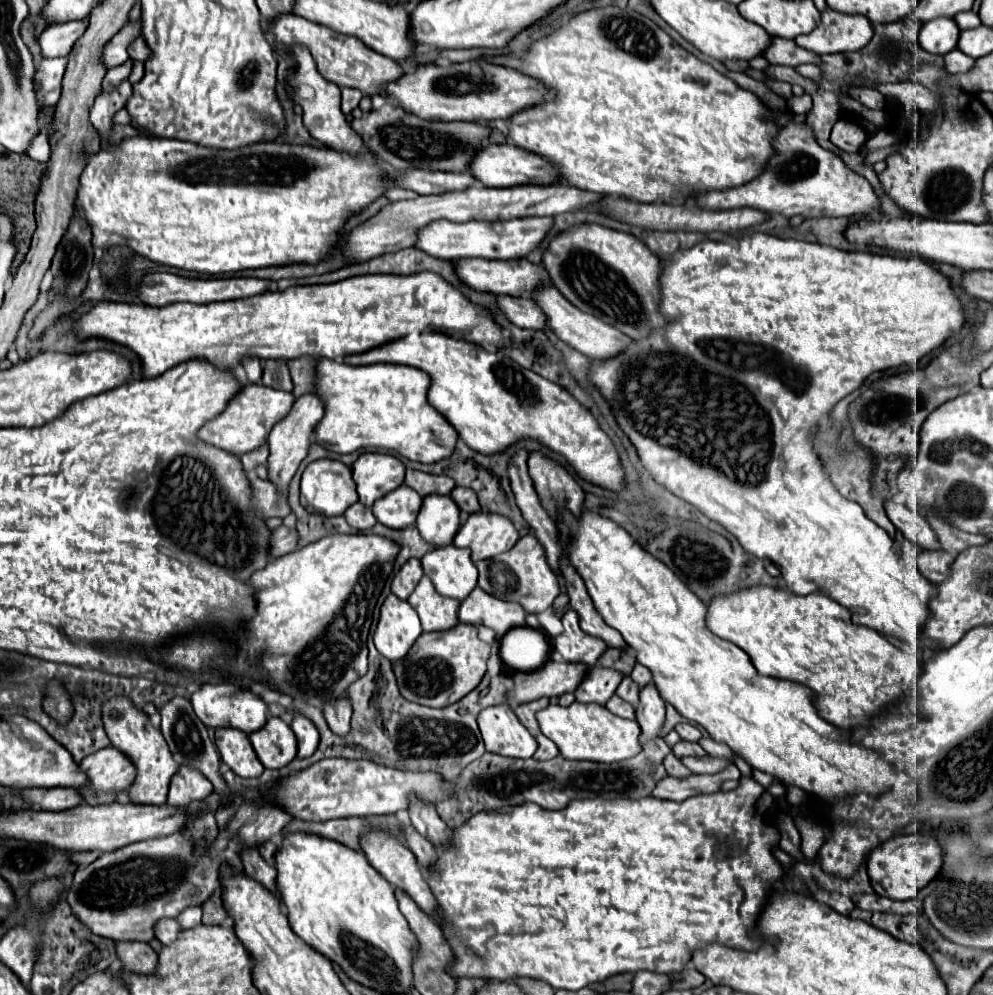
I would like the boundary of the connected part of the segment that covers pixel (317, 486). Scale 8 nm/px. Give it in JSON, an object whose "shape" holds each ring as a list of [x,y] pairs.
{"shape":[[[315,460],[301,478],[301,504],[319,516],[341,516],[357,502],[351,468],[339,460]]]}

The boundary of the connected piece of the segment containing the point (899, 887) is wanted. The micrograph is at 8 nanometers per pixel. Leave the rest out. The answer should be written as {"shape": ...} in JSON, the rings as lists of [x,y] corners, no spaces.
{"shape":[[[905,834],[895,836],[875,848],[867,858],[867,874],[871,886],[879,896],[891,900],[911,900],[917,898],[919,890],[925,888],[941,870],[943,850],[939,842],[929,834]]]}

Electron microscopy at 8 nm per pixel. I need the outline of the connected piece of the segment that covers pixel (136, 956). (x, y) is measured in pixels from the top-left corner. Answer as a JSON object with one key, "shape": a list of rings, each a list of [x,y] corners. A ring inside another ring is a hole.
{"shape":[[[115,942],[115,952],[123,970],[151,974],[157,966],[157,952],[147,942]]]}

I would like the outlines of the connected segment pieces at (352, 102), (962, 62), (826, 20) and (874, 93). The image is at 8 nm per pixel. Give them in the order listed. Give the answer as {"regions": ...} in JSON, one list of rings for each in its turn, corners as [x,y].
{"regions":[[[[341,88],[341,110],[345,114],[349,114],[351,110],[355,110],[359,106],[359,100],[361,100],[361,92],[355,90],[355,88]]],[[[951,50],[949,54],[945,54],[945,68],[949,70],[949,66],[973,66],[975,60],[959,50]]],[[[825,8],[819,26],[805,36],[797,36],[795,42],[815,54],[835,54],[861,50],[871,38],[873,28],[865,16]]],[[[867,87],[851,88],[849,96],[870,109],[883,109],[885,97],[876,89]]]]}

